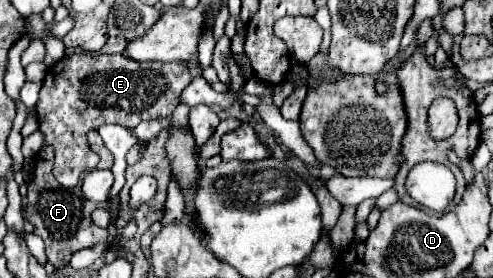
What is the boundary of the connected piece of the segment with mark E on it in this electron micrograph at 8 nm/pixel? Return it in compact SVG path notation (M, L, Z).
M123 54L63 56L47 70L35 106L45 144L51 144L55 153L55 180L63 188L74 188L84 173L96 168L99 157L89 148L89 130L97 130L107 122L133 128L141 120L167 118L173 114L187 82L191 82L191 74L185 62L139 64L123 58Z

